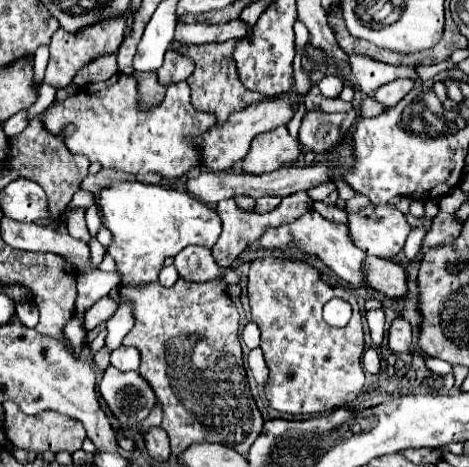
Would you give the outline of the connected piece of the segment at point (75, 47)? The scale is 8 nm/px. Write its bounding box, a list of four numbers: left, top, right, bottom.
[44,16,126,88]

